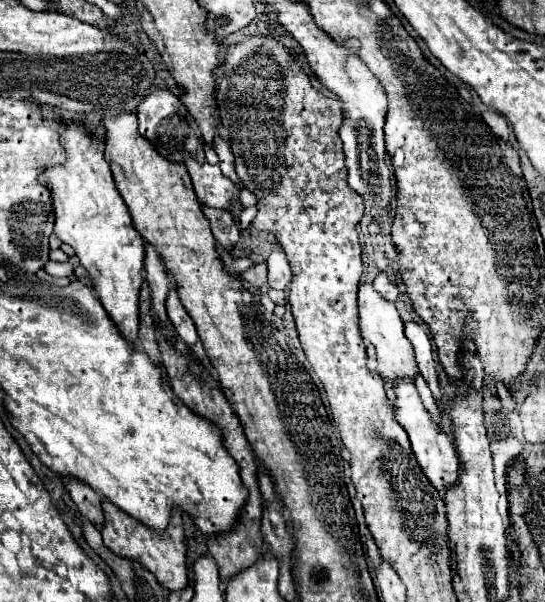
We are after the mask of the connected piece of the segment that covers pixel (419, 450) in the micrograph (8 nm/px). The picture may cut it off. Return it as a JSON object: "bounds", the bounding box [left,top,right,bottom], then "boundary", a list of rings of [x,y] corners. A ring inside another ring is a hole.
{"bounds":[392,377,458,489],"boundary":[[[400,377],[392,387],[392,399],[394,399],[394,419],[404,427],[404,431],[410,437],[412,451],[424,469],[424,475],[432,481],[436,489],[446,489],[448,485],[456,483],[458,479],[458,457],[454,451],[454,445],[450,441],[450,435],[444,433],[444,429],[432,419],[428,409],[424,407],[420,393],[416,389],[416,383],[412,377]]]}

